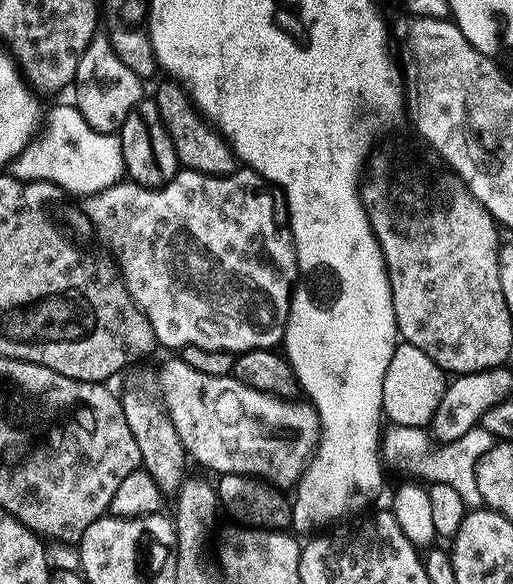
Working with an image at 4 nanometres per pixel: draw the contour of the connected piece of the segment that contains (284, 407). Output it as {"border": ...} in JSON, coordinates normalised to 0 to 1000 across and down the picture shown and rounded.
{"border":[[[335,611],[318,630],[308,630],[306,640],[318,690],[345,735],[345,748],[353,748],[353,762],[378,791],[382,786],[392,798],[427,813],[485,813],[546,837],[567,837],[581,829],[626,753],[622,707],[604,688],[581,690],[585,685],[575,680],[552,683],[546,676],[503,670],[450,642],[407,646],[407,639],[384,639],[384,632],[361,625],[347,611]]]}

